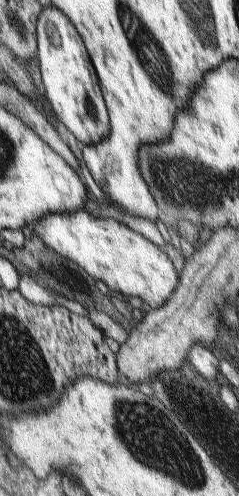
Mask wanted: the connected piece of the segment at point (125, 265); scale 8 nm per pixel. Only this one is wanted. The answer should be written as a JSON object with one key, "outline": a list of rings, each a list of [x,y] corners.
{"outline":[[[84,208],[73,213],[48,214],[30,229],[49,249],[77,263],[114,293],[121,293],[125,298],[139,297],[151,308],[163,307],[178,285],[180,273],[167,253],[113,218],[94,217]]]}

